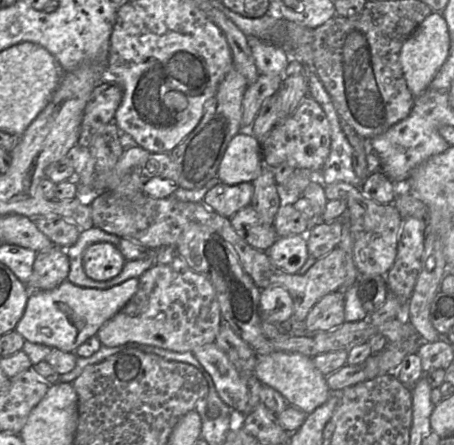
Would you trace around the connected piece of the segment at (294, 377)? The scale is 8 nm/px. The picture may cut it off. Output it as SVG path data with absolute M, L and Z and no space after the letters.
M274 351L267 355L257 356L254 376L262 384L277 390L289 405L296 407L306 415L323 405L331 395L326 376L318 370L312 358L300 353Z

